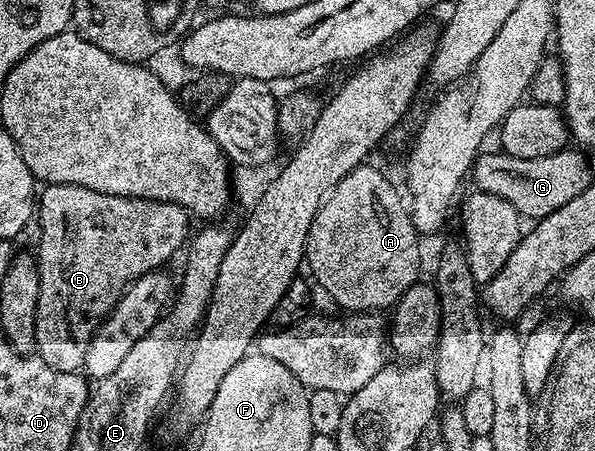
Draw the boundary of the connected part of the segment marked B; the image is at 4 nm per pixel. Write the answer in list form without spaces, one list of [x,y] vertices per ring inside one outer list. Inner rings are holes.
[[[49,184],[38,196],[38,224],[40,220],[40,289],[38,290],[38,314],[36,315],[36,351],[35,355],[59,372],[80,372],[84,367],[86,350],[90,346],[92,336],[100,327],[105,316],[111,312],[112,307],[120,301],[125,288],[149,270],[160,270],[165,267],[164,263],[175,254],[176,251],[185,247],[189,239],[188,220],[190,216],[181,205],[169,204],[163,200],[141,200],[134,196],[115,196],[114,194],[98,194],[98,190],[86,190],[82,186],[73,184]]]

